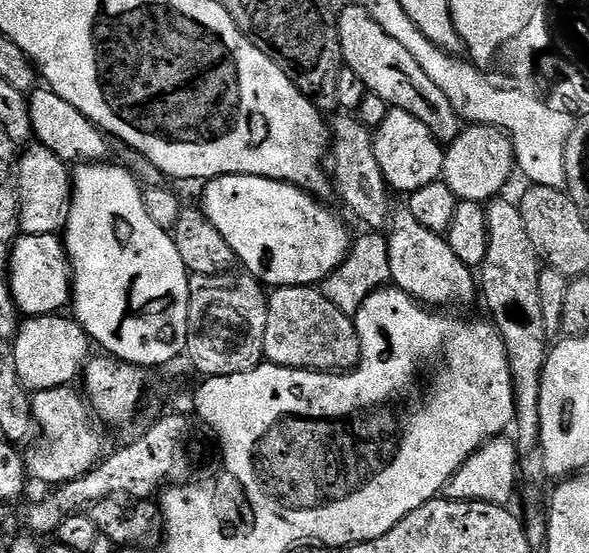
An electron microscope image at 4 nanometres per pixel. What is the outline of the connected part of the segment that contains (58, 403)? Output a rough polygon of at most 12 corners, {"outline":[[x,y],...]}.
{"outline":[[70,386],[30,400],[42,439],[26,473],[50,488],[104,454],[89,401]]}

